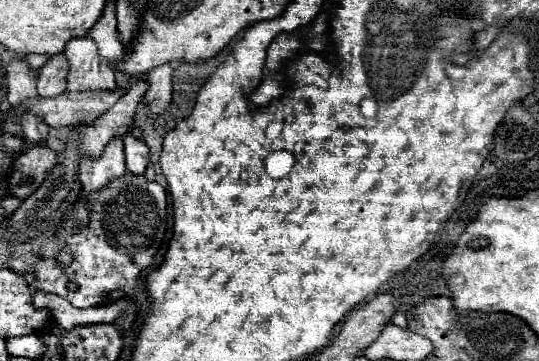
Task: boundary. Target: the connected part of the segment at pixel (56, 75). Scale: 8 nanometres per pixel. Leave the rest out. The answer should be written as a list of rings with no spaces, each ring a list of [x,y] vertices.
[[[63,54],[51,56],[49,64],[39,68],[39,82],[37,82],[37,92],[43,98],[53,98],[65,92],[65,78],[67,78],[67,62]]]

